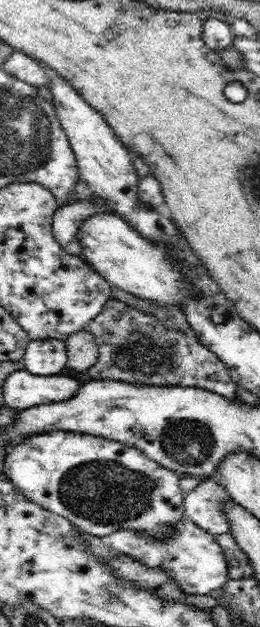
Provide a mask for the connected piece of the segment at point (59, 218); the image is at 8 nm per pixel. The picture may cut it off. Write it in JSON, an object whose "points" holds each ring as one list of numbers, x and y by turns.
{"points":[[91,197,79,203,72,203,67,206,60,206,54,216,52,224,53,236,70,255,82,256,81,242,78,239,80,228,92,216,108,213,106,201]]}

